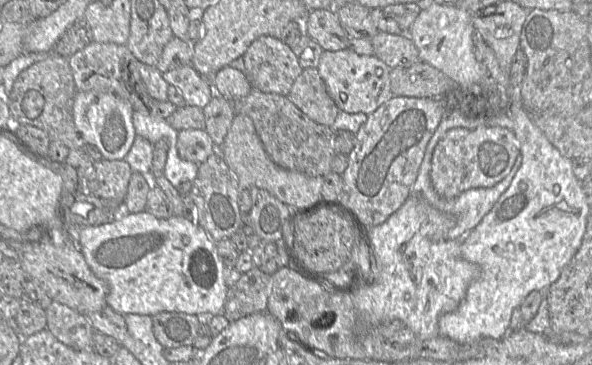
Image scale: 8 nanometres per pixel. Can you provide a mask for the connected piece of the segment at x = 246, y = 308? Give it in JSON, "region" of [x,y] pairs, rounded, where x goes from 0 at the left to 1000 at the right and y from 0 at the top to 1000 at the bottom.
{"region":[[[429,729],[410,748],[397,781],[385,786],[377,866],[394,882],[429,858],[451,855],[456,797],[458,753]]]}

